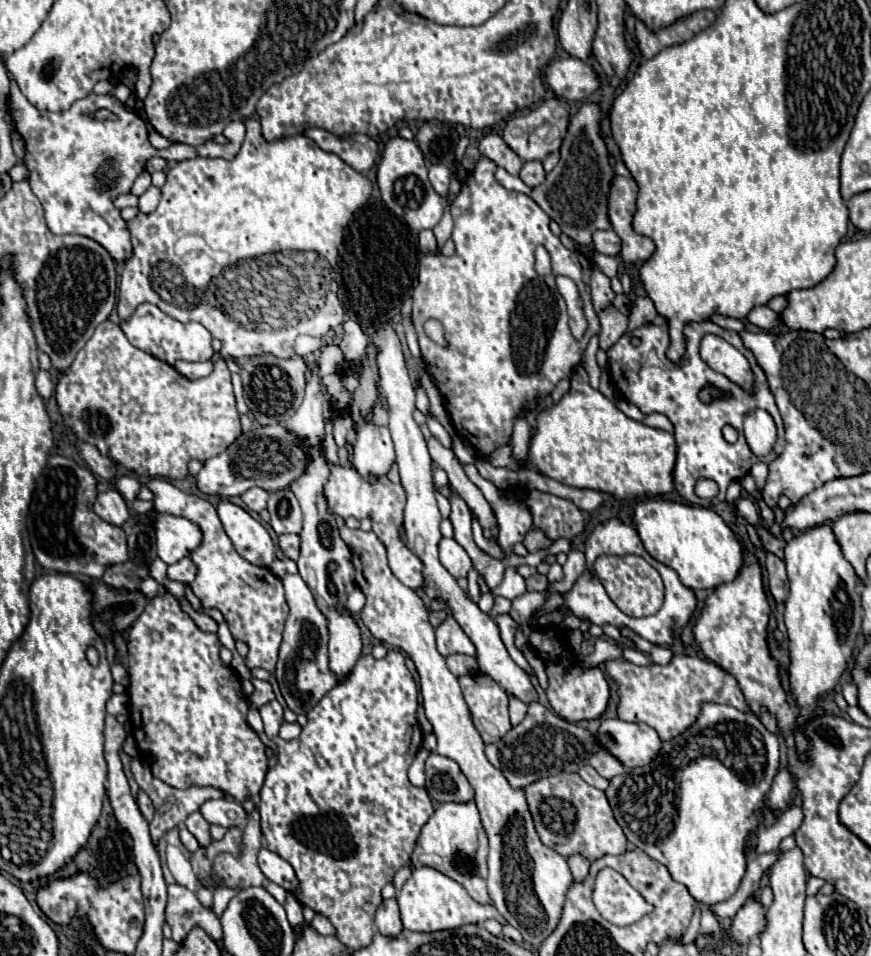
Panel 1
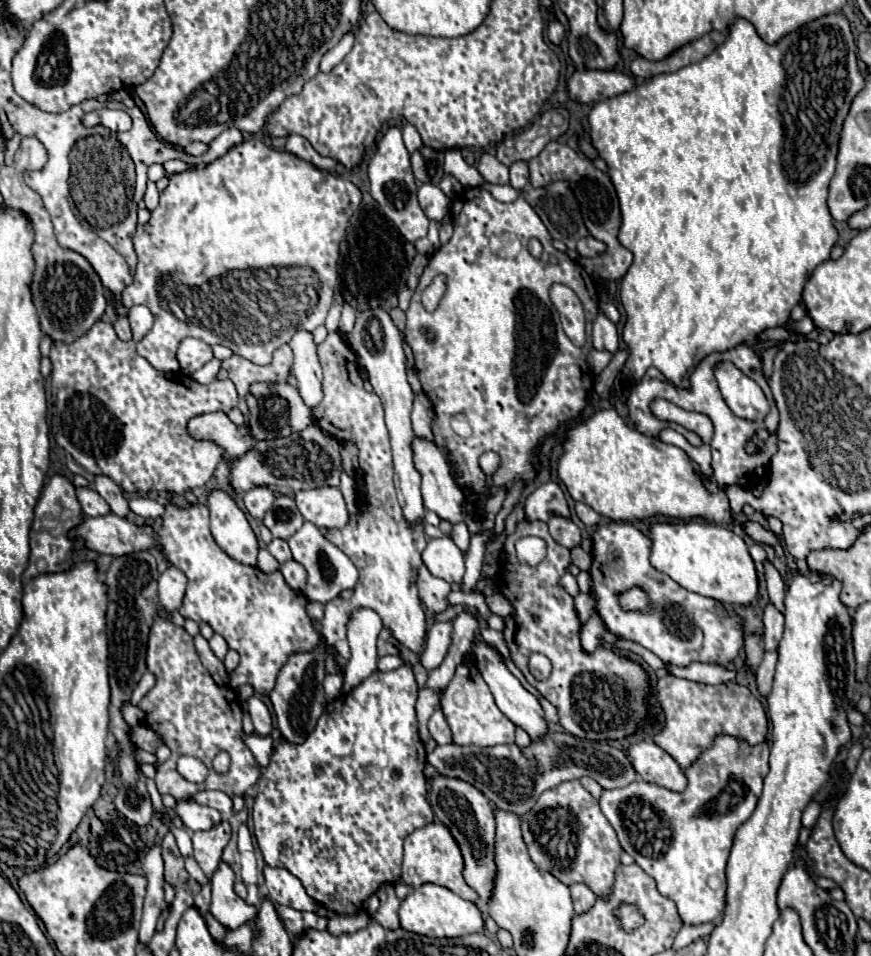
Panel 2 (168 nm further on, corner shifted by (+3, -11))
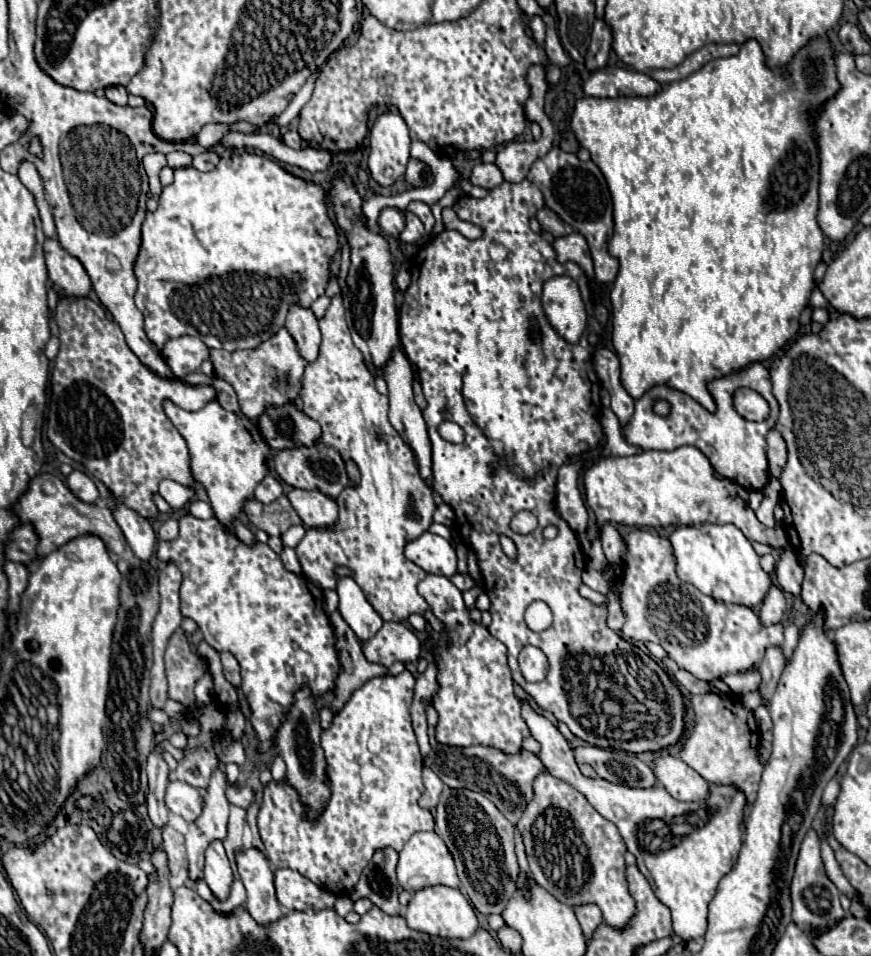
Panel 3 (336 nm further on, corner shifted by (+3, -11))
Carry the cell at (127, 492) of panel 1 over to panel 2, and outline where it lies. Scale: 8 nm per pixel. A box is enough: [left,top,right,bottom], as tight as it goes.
[130,497,164,519]

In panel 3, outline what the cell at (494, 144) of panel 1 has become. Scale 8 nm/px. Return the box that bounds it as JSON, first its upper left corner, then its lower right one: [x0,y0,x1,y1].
[470,163,504,189]

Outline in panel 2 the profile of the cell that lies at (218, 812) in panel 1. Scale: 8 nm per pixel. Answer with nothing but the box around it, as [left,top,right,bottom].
[174,797,222,831]

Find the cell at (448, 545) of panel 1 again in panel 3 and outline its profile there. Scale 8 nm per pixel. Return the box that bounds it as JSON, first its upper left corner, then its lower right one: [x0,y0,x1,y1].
[406,531,458,579]

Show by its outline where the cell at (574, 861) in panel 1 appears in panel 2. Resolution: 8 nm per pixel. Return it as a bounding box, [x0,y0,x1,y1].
[570,883,596,915]

